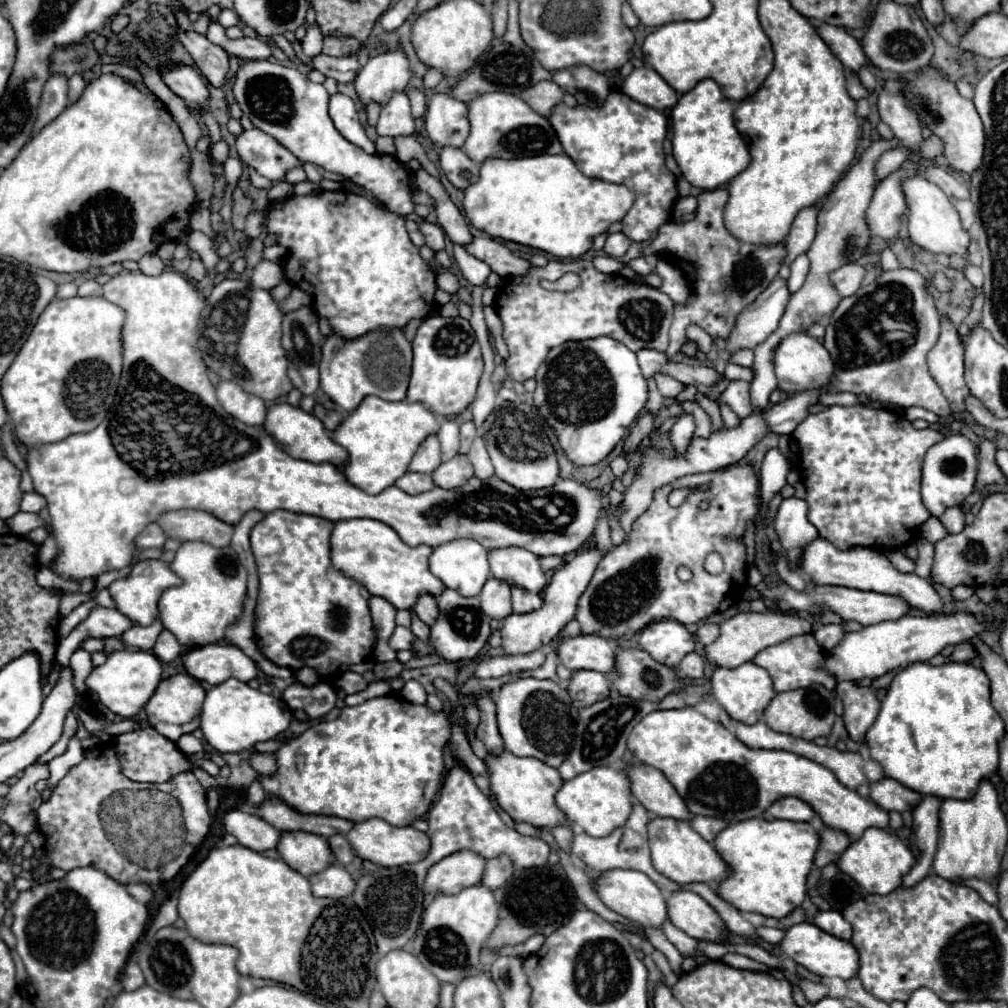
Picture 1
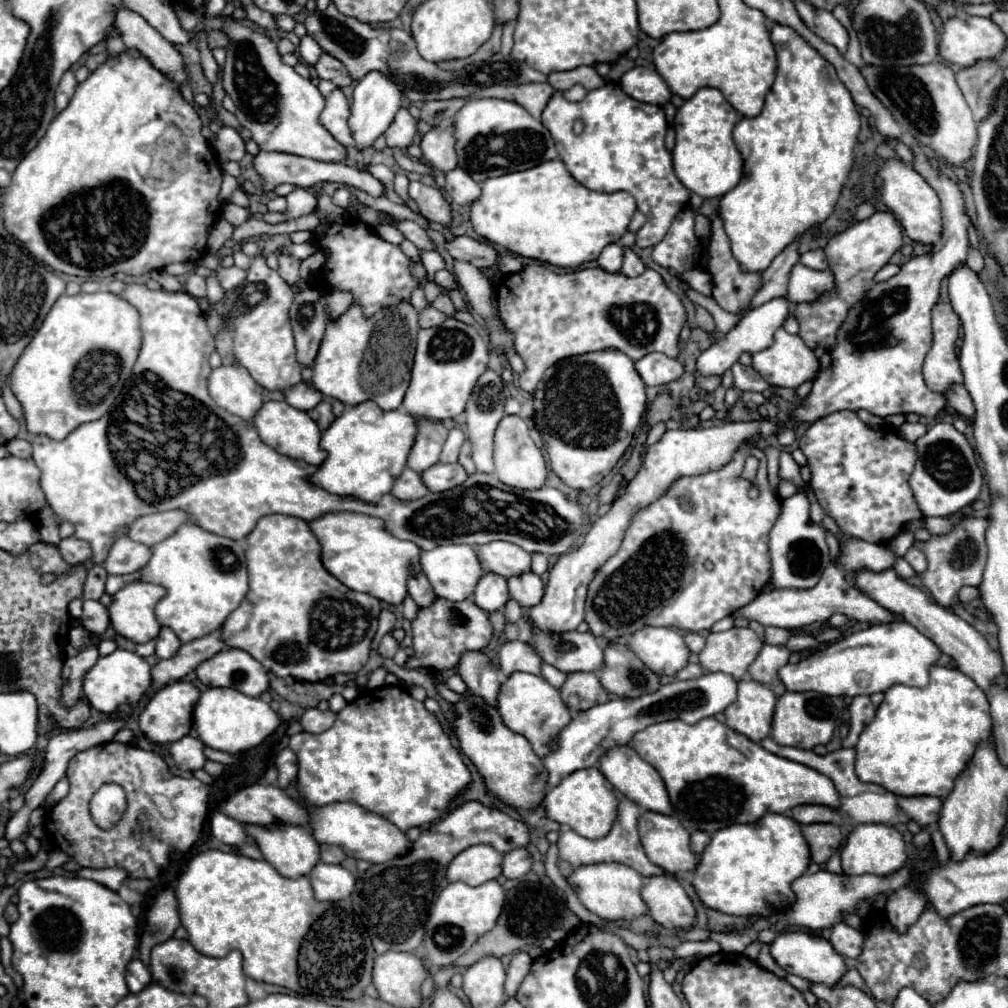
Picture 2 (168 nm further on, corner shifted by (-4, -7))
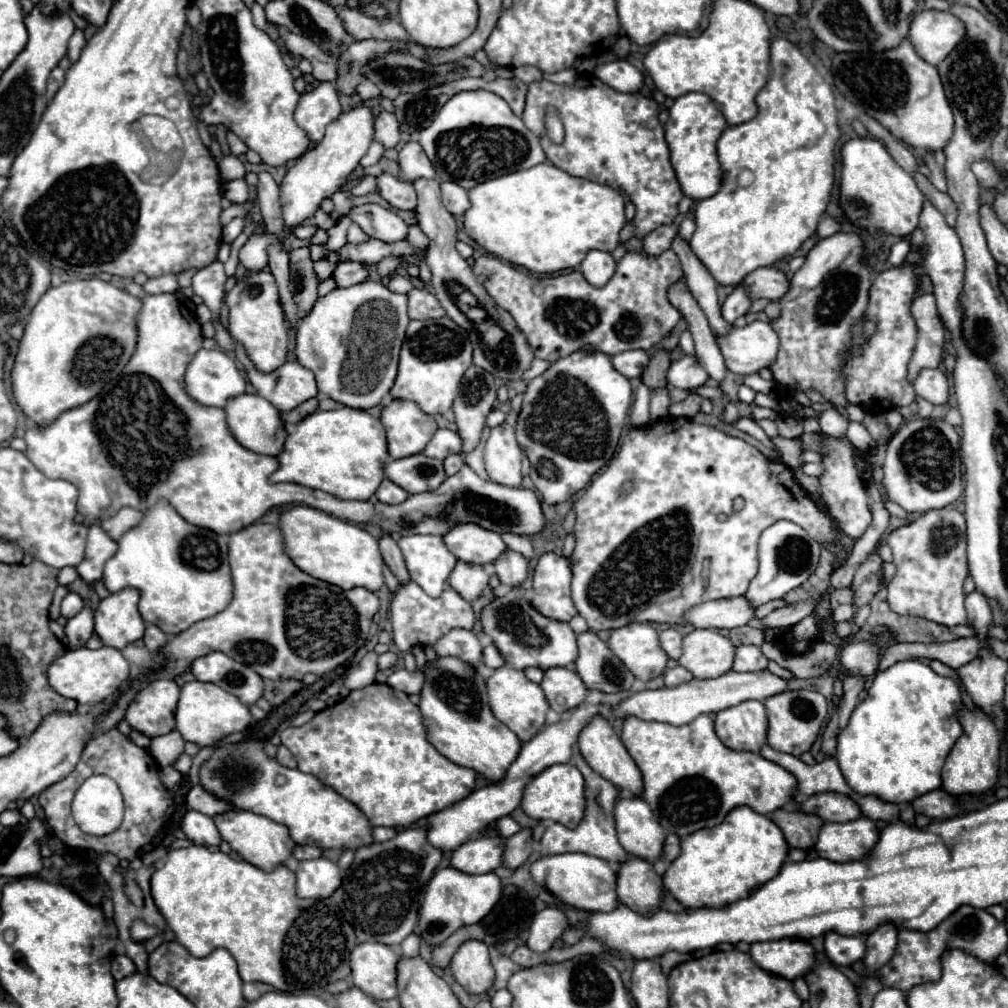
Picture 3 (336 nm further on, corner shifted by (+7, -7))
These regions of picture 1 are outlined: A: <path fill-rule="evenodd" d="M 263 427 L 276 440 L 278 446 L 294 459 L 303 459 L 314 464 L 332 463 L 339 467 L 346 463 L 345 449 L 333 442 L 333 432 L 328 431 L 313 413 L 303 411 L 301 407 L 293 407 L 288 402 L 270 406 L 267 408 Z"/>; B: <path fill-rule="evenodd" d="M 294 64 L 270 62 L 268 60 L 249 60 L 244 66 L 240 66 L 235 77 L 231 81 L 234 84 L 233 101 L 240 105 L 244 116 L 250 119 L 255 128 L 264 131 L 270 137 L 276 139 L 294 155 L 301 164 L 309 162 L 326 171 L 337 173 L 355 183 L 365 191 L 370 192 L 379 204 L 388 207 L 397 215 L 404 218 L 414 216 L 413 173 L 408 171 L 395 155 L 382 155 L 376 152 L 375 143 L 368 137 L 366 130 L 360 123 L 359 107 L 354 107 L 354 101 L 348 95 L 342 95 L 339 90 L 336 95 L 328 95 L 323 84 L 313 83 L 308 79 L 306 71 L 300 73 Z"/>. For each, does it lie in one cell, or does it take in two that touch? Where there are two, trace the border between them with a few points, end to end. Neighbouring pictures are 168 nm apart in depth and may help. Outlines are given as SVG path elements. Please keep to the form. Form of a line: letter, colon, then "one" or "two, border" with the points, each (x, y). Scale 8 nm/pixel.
A: one
B: two, border (330, 95), (327, 112), (335, 128), (361, 149), (369, 153), (376, 153)

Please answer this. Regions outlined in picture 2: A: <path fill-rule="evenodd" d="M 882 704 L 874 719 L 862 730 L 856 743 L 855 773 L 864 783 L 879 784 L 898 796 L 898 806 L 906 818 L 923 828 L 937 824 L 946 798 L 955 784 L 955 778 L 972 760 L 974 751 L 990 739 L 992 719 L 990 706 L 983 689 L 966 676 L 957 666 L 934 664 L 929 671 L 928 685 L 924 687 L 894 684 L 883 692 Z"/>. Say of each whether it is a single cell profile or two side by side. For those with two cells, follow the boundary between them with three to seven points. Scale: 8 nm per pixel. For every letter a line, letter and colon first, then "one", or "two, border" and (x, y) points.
A: two, border (898, 797), (900, 795), (935, 795), (942, 799)

